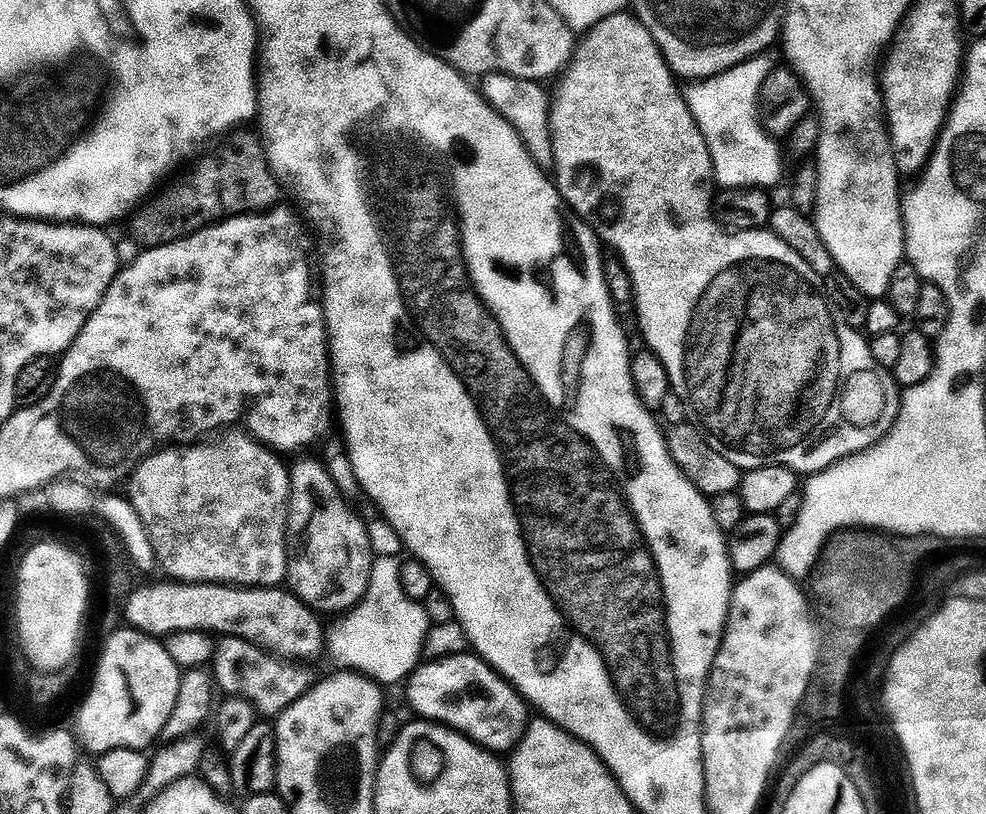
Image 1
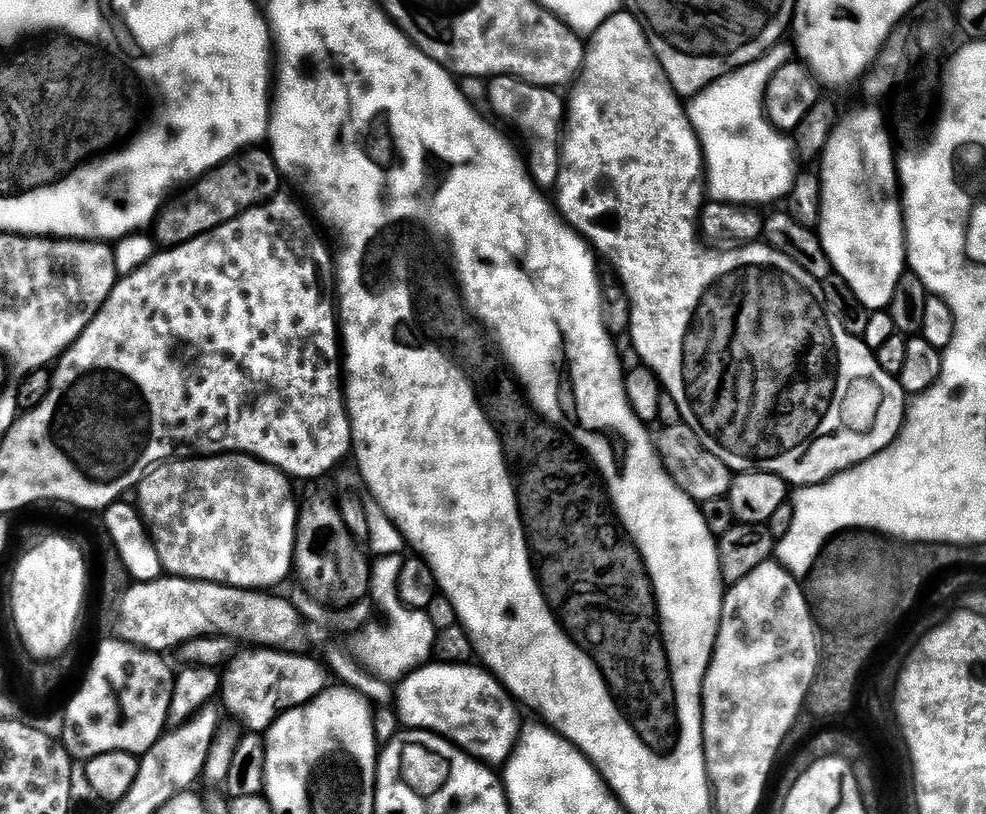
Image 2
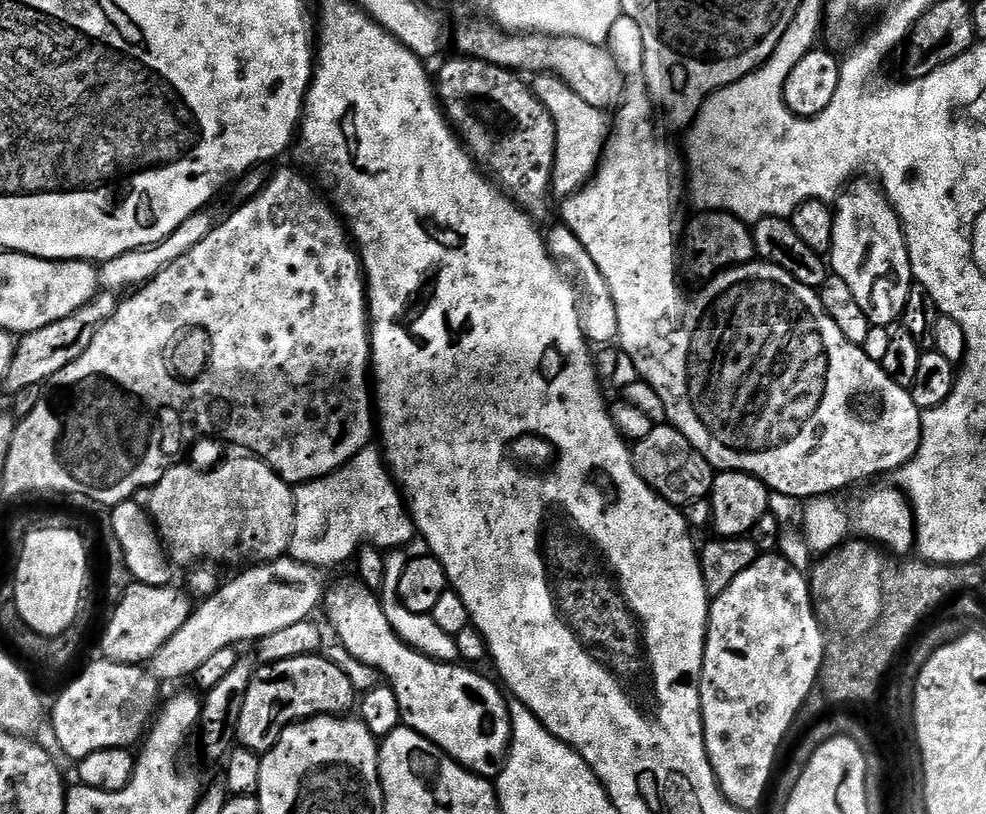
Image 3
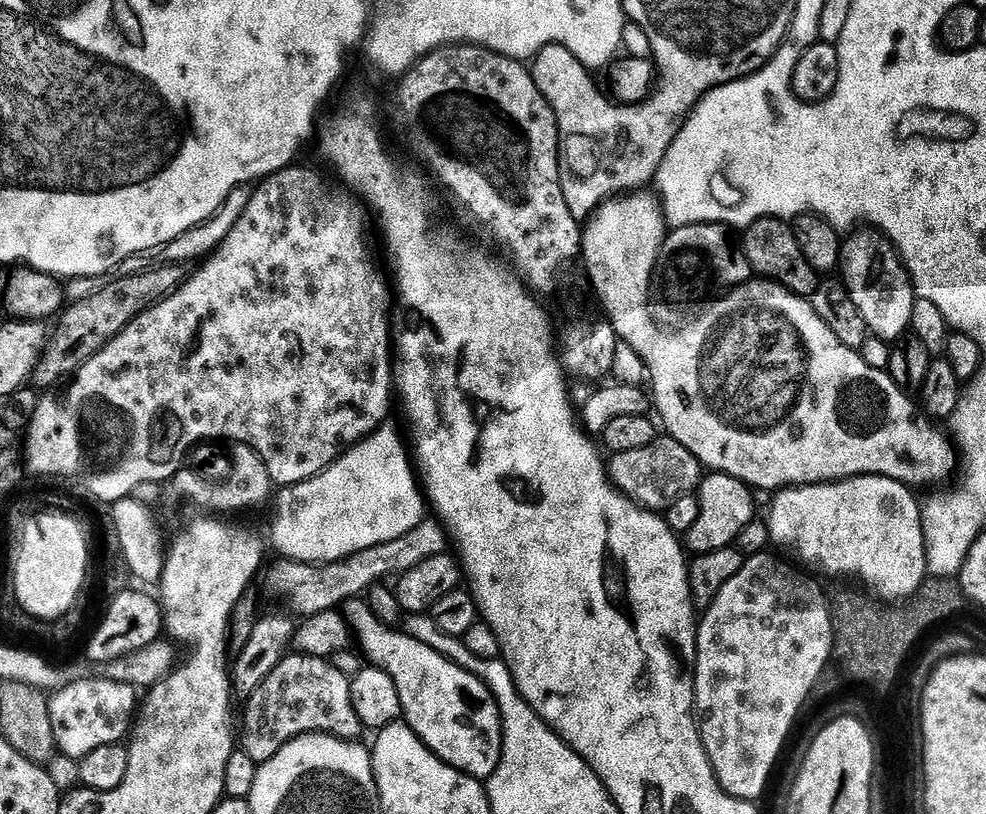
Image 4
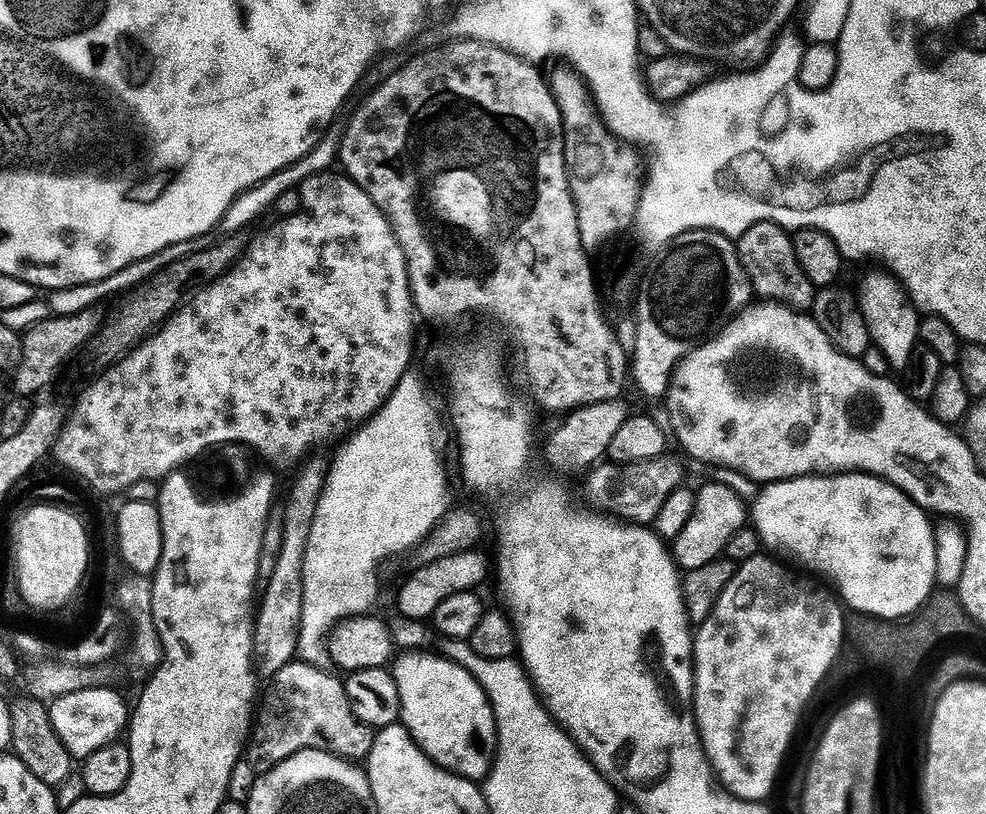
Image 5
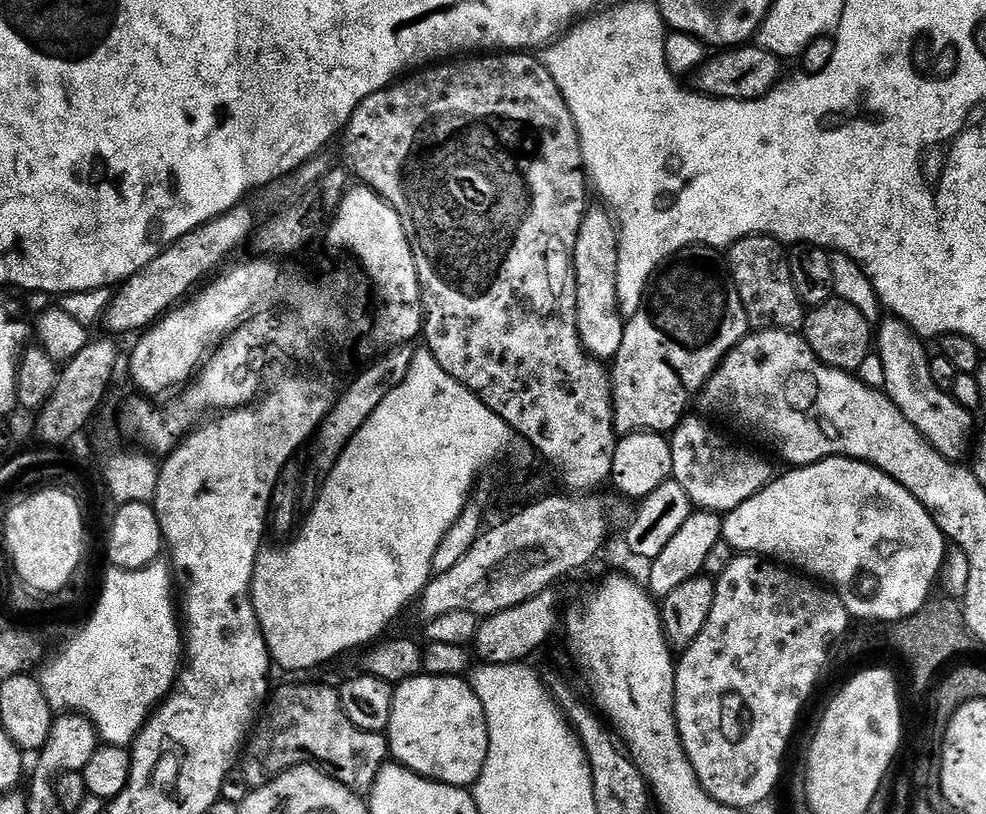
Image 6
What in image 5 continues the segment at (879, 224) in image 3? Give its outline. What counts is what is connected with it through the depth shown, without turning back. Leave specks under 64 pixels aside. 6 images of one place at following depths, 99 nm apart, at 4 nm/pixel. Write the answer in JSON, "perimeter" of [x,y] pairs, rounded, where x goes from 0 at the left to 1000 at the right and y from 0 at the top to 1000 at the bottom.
{"perimeter":[[[898,333],[884,334],[870,354],[872,380],[878,391],[882,415],[886,426],[898,436],[899,445],[905,455],[920,453],[924,448],[933,423],[934,385],[921,366],[913,345]]]}

